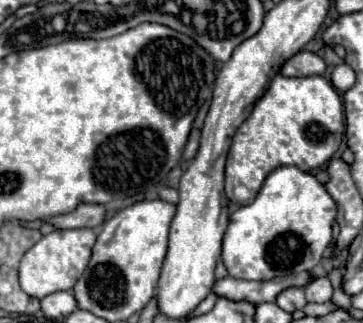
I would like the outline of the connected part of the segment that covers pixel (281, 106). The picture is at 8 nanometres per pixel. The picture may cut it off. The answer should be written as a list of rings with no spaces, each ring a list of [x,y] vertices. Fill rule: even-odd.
[[[278,73],[268,93],[260,97],[252,115],[236,131],[226,161],[226,195],[232,199],[236,185],[258,191],[266,175],[282,165],[294,165],[302,171],[322,167],[338,151],[344,131],[344,105],[330,81],[322,75],[284,77]]]

